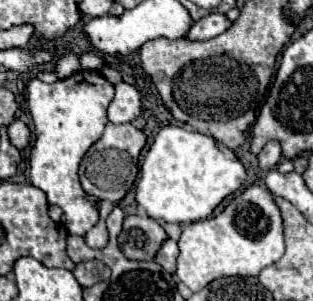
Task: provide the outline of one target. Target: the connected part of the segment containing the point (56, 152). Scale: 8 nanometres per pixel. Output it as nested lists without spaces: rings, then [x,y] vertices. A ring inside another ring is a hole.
[[[88,70],[52,84],[38,80],[28,84],[28,108],[36,126],[36,140],[30,150],[30,182],[46,192],[48,204],[62,208],[62,224],[70,234],[84,236],[100,220],[98,208],[84,196],[78,180],[78,166],[108,124],[106,110],[112,96],[114,84],[102,74]]]

